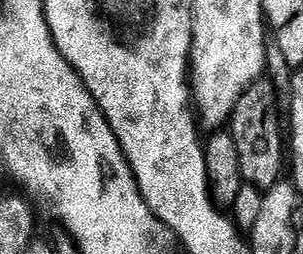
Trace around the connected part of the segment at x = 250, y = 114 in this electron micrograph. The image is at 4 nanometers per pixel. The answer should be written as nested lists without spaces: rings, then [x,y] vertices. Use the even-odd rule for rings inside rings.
[[[270,81],[254,82],[248,90],[237,100],[237,108],[233,108],[229,132],[233,136],[233,144],[237,144],[237,156],[241,160],[241,176],[248,186],[255,186],[258,190],[269,191],[284,177],[285,174],[285,122],[279,119],[280,95],[276,93]]]

